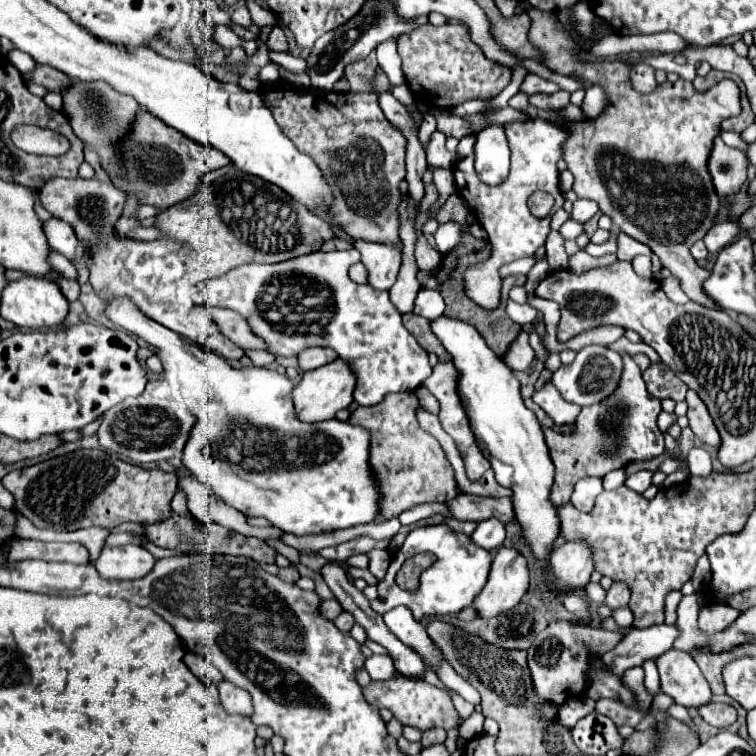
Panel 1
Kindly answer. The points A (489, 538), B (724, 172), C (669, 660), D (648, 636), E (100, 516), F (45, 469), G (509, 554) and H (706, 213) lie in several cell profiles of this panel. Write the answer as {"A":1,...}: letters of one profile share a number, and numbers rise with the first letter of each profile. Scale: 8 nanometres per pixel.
{"A":1,"B":2,"C":3,"D":4,"E":5,"F":5,"G":6,"H":7}

